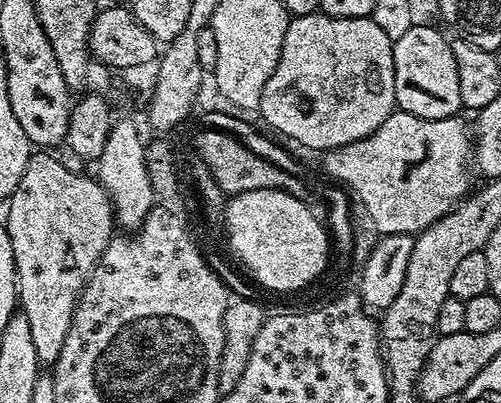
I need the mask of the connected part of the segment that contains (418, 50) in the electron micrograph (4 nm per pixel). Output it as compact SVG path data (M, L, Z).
M414 24L393 43L395 96L400 109L427 120L452 118L462 109L459 72L450 39L433 26Z

